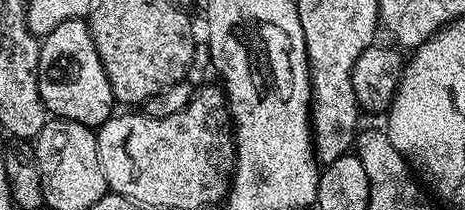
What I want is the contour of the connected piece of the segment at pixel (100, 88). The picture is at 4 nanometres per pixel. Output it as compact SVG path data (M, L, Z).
M85 19L63 21L63 25L55 25L55 29L40 40L40 45L39 95L43 97L43 105L49 115L94 129L113 118L115 100L111 81L107 81L103 61L99 61L88 22Z

